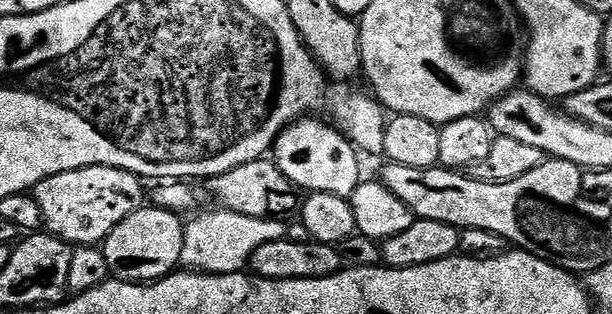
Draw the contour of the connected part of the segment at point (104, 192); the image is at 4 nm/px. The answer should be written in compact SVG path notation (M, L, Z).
M92 165L91 167L83 167L75 171L63 171L59 175L51 175L47 179L43 179L31 190L34 199L39 203L39 211L43 211L43 225L53 236L58 237L61 241L69 242L70 246L80 247L83 245L100 246L107 239L107 235L111 235L111 231L115 231L115 227L119 223L123 223L123 219L127 219L127 215L131 215L135 210L142 208L147 201L147 189L144 189L142 178L135 176L131 171L120 169L119 167L107 167L106 165Z

